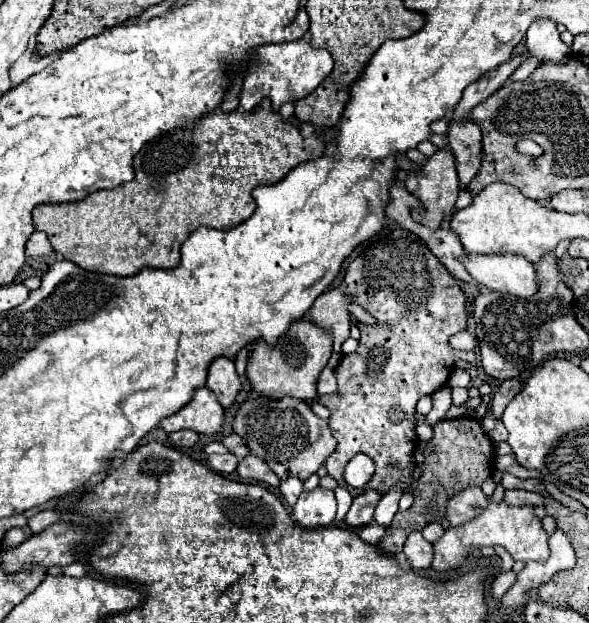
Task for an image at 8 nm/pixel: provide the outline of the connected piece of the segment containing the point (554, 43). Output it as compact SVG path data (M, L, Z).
M534 21L526 35L528 57L536 57L540 63L562 63L568 59L572 49L562 43L556 23L552 21Z

